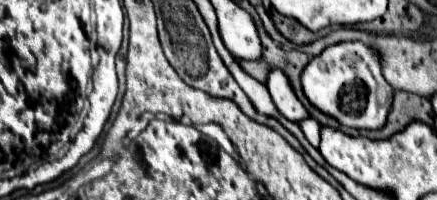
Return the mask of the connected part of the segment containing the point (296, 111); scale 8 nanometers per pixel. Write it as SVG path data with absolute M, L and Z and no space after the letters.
M271 69L267 75L267 87L269 87L269 93L271 93L271 97L273 97L277 109L283 117L287 117L289 121L309 119L309 111L295 95L293 85L291 85L289 77L285 75L285 71Z

